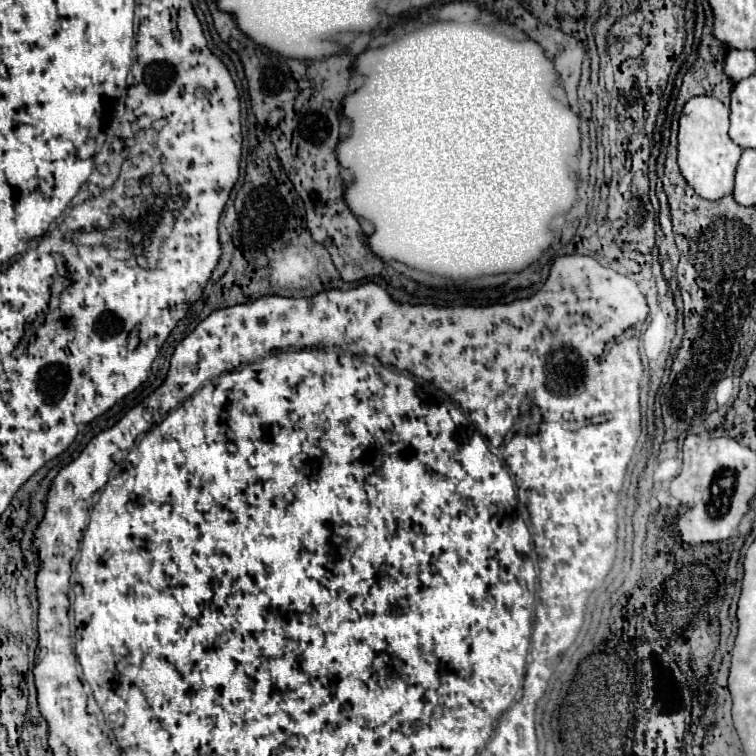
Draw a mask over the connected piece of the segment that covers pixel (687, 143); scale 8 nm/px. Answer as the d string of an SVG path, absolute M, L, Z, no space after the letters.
M696 96L684 104L678 126L678 168L690 188L706 200L718 200L732 192L736 162L742 148L728 138L730 110L716 98Z

